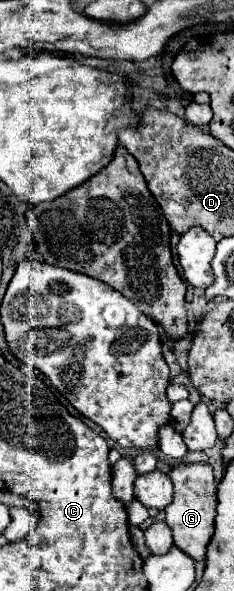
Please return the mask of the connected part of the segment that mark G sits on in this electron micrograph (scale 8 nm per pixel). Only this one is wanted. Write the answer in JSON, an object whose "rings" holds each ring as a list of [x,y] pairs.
{"rings":[[[207,462],[187,464],[187,466],[173,468],[169,476],[175,486],[175,496],[173,496],[173,502],[165,508],[165,522],[173,530],[175,546],[197,562],[205,560],[207,544],[211,542],[211,536],[213,536],[213,520],[215,520],[215,504],[217,504],[213,468]]]}

